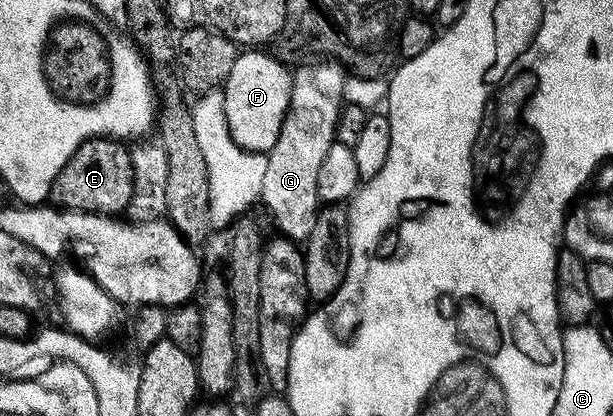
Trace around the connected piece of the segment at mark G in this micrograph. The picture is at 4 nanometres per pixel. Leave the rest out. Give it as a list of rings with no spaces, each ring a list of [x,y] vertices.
[[[334,60],[318,61],[322,62],[310,62],[293,71],[290,107],[280,128],[280,140],[276,140],[269,152],[268,172],[264,174],[261,201],[266,202],[272,213],[278,214],[281,233],[291,240],[309,239],[320,221],[316,176],[324,156],[328,156],[328,148],[336,140],[334,133],[346,92],[347,75],[343,67]]]

